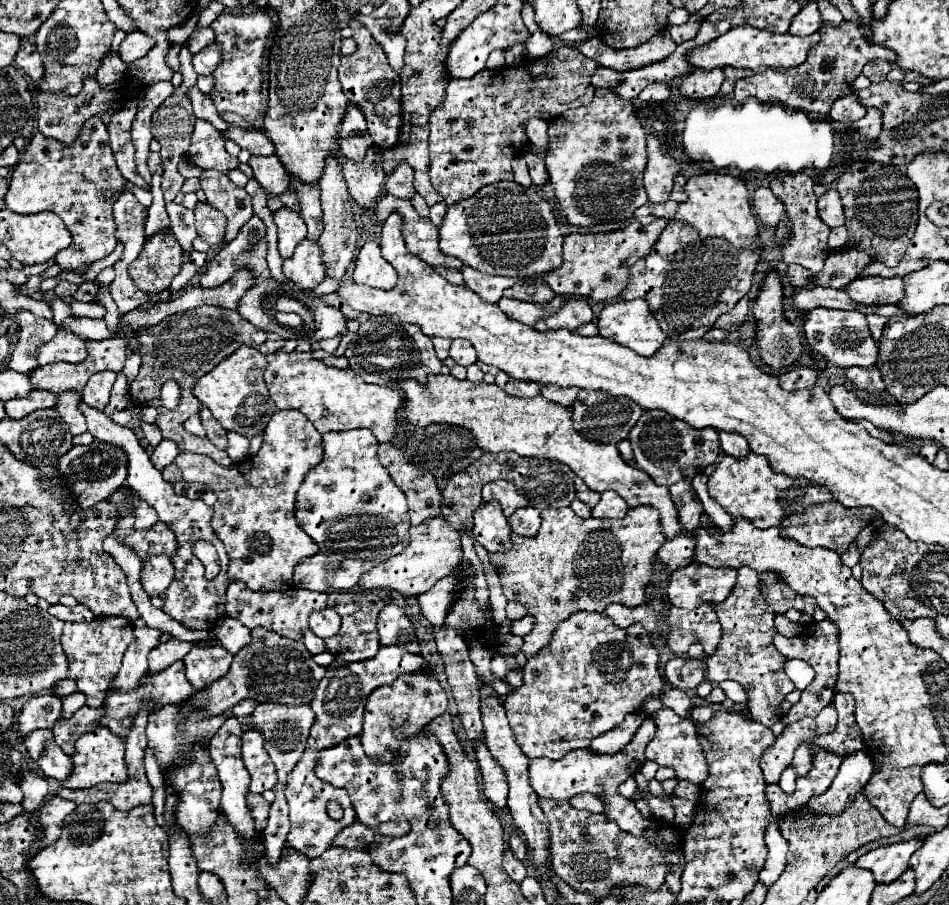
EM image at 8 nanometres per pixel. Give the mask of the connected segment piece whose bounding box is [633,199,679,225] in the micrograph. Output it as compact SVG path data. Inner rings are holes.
M647 201L645 205L641 205L635 213L633 213L633 219L635 221L639 221L641 225L647 225L647 223L651 223L653 219L657 219L657 217L673 217L673 213L677 211L677 207L679 207L679 203L675 203L675 201L665 201L665 203L651 203L651 201Z

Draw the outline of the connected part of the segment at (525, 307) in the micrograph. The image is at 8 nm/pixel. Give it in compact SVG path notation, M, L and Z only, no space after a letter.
M555 295L547 303L523 303L523 301L517 301L517 299L501 297L501 301L497 305L511 319L521 321L527 327L535 327L539 321L545 321L547 317L551 317L553 313L557 313L563 307L565 301L567 301L565 295Z

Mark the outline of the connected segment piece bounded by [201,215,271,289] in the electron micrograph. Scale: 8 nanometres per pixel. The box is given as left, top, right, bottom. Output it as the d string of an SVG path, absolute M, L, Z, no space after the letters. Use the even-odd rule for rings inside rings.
M253 215L237 233L237 237L233 241L229 241L225 247L219 249L219 253L213 257L213 261L207 265L207 271L201 275L201 287L219 287L223 283L227 283L237 271L241 269L247 269L251 271L255 277L253 277L253 283L261 283L261 281L267 281L271 279L271 273L269 273L269 267L267 267L267 261L265 261L265 253L267 253L267 239L265 239L265 225L263 221Z

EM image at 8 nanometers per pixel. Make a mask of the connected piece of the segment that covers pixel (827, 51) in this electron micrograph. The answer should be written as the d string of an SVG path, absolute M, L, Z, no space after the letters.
M841 23L837 27L827 25L819 29L819 35L821 35L821 41L815 47L811 47L805 63L793 69L771 69L769 67L761 73L739 79L733 91L735 99L743 101L748 97L755 97L763 103L775 102L784 107L801 109L801 111L829 113L837 97L851 93L853 81L861 73L867 61L873 61L873 59L885 59L889 63L897 61L897 53L891 53L891 49L885 49L881 45L871 45L869 41L865 41L855 23Z

